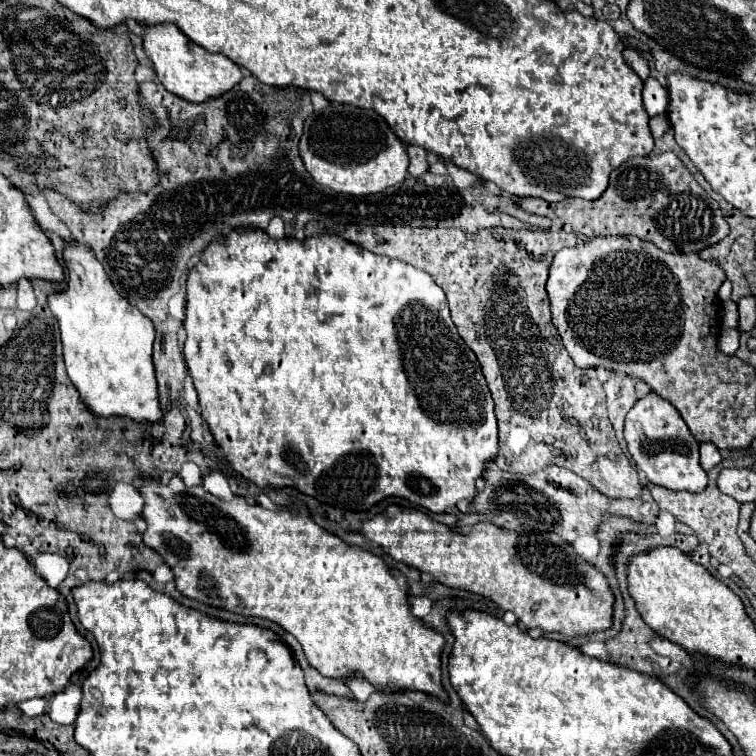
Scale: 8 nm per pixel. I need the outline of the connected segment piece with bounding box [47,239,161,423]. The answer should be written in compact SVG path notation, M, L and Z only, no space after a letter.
M77 239L65 241L63 261L69 281L63 291L51 293L47 301L59 321L67 373L81 401L99 417L125 415L135 421L159 421L161 407L151 361L153 323L117 293L91 247Z

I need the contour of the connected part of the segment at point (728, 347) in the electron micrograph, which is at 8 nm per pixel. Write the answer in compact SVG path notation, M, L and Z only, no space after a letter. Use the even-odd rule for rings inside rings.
M728 329L721 332L718 338L718 348L727 355L734 355L739 348L740 333L738 329Z

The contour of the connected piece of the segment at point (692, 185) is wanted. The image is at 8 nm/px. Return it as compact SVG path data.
M675 153L633 157L625 161L611 173L609 187L595 201L569 197L561 203L547 203L531 197L519 199L517 207L527 213L545 215L551 221L569 223L575 233L583 233L585 237L635 235L655 243L663 251L679 253L699 253L719 243L729 233L729 225L717 201L699 187Z

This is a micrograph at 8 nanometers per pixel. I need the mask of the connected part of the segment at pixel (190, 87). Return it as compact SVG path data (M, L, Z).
M145 25L143 27L143 51L151 59L153 69L161 85L187 101L201 103L209 97L223 95L241 77L241 69L223 53L207 53L203 47L193 43L177 25Z

